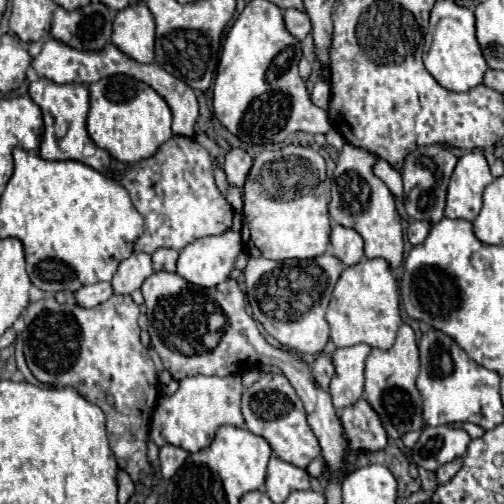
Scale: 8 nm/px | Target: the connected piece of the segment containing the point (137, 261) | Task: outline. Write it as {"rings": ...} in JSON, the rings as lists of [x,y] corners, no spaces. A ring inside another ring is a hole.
{"rings":[[[134,252],[126,260],[122,260],[122,264],[118,266],[118,270],[112,278],[114,294],[132,294],[152,274],[154,274],[154,270],[152,270],[150,256],[142,254],[142,252]]]}

